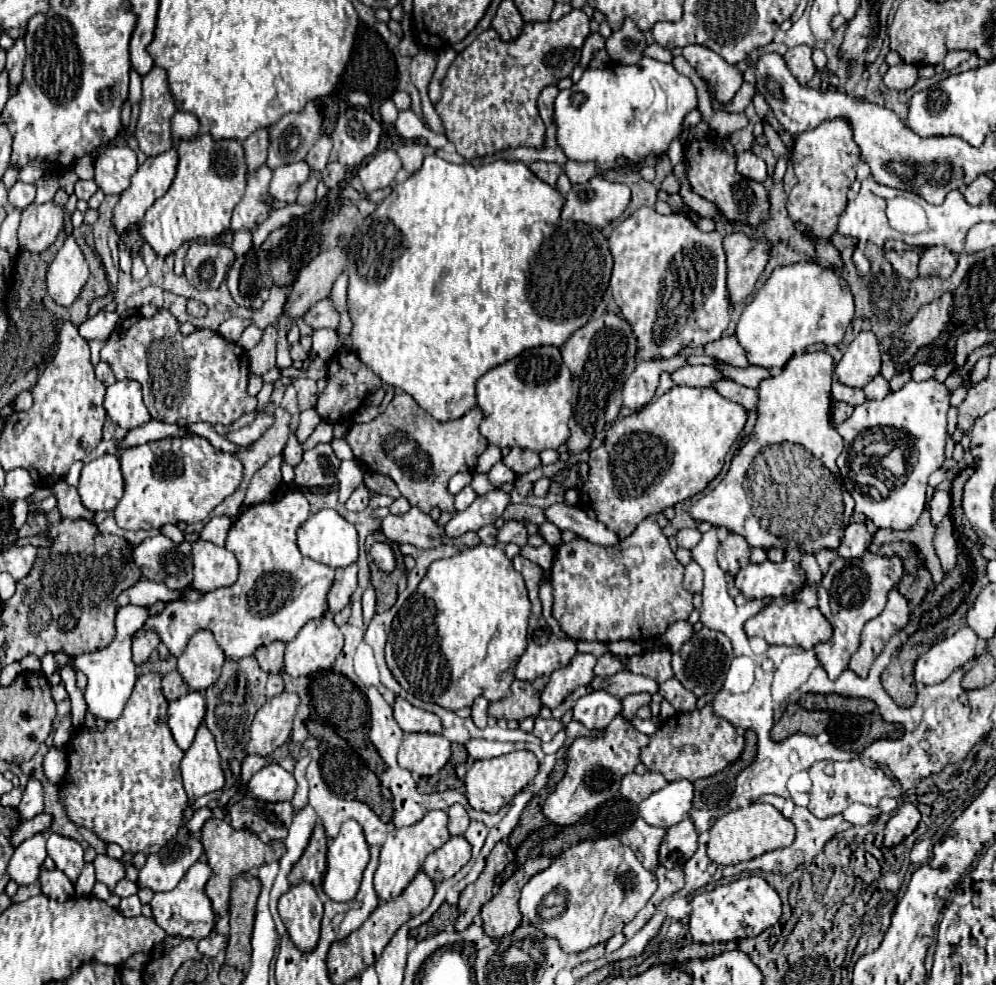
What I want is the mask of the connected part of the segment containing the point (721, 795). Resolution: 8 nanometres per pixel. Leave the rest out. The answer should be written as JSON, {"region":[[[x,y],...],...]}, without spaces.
{"region":[[[749,729],[749,731],[745,731],[745,751],[733,765],[729,765],[721,773],[715,773],[711,777],[705,777],[705,779],[699,779],[693,783],[695,785],[693,807],[697,807],[697,809],[719,807],[721,801],[725,801],[735,791],[737,775],[753,763],[755,755],[757,755],[757,733]]]}

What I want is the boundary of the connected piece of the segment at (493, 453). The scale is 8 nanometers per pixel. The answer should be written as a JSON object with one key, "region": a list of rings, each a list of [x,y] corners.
{"region":[[[489,445],[487,447],[487,451],[479,457],[479,465],[477,465],[477,473],[481,471],[481,473],[487,473],[497,461],[501,461],[501,449],[497,447],[497,445]]]}

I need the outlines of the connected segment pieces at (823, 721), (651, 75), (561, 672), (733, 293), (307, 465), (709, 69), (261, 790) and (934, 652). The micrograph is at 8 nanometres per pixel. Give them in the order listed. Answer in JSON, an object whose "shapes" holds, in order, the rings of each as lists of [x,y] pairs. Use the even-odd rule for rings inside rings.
{"shapes":[[[[791,703],[791,705],[787,705],[783,717],[773,725],[771,737],[775,741],[781,741],[795,733],[819,735],[821,731],[827,729],[829,719],[831,717],[827,711],[807,711],[799,703]]],[[[643,57],[639,63],[627,65],[627,67],[623,67],[623,65],[611,65],[611,67],[605,67],[605,69],[591,69],[591,67],[589,67],[589,69],[583,71],[583,77],[581,77],[579,83],[575,83],[571,89],[559,91],[559,95],[557,95],[557,99],[555,99],[557,141],[559,141],[559,145],[563,147],[563,151],[565,151],[565,155],[567,155],[569,159],[573,159],[573,161],[595,161],[601,169],[607,169],[607,171],[609,171],[611,165],[615,165],[615,159],[617,159],[617,157],[627,157],[629,161],[641,161],[643,157],[647,157],[647,155],[651,155],[651,153],[665,153],[665,151],[669,149],[669,143],[679,137],[679,133],[681,133],[681,129],[683,129],[683,119],[685,119],[685,115],[687,115],[689,111],[693,111],[693,109],[697,109],[697,91],[695,91],[695,85],[691,83],[689,77],[677,73],[671,63],[661,63],[661,61],[655,61],[655,59],[651,59],[651,57]]],[[[577,653],[567,667],[553,671],[553,675],[551,675],[551,679],[541,695],[543,705],[547,705],[549,709],[555,709],[579,685],[589,685],[595,677],[595,673],[593,673],[595,663],[597,663],[597,659],[593,655]]],[[[731,233],[725,235],[723,249],[727,255],[727,295],[733,307],[755,289],[755,281],[769,259],[769,243],[753,241],[743,233]]],[[[319,443],[303,453],[303,461],[295,467],[295,483],[299,487],[327,487],[337,481],[339,459],[329,443]]],[[[687,45],[683,47],[683,57],[707,81],[709,89],[715,89],[719,103],[729,101],[735,95],[735,89],[739,89],[743,83],[743,75],[739,73],[737,65],[729,65],[709,47]]],[[[281,765],[263,767],[249,779],[247,797],[255,797],[261,801],[291,801],[295,793],[295,777],[293,773],[285,771]]],[[[961,627],[955,635],[935,643],[915,663],[915,681],[923,685],[937,685],[945,681],[955,669],[975,657],[977,635],[971,627]]]]}

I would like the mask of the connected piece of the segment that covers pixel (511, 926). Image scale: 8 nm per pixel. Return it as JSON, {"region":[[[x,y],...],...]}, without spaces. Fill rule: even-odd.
{"region":[[[533,857],[527,859],[509,881],[505,881],[499,889],[499,893],[481,909],[483,917],[483,929],[489,937],[501,939],[505,935],[511,935],[519,923],[521,923],[521,911],[519,911],[519,893],[523,885],[539,871],[547,869],[553,863],[551,857]]]}

